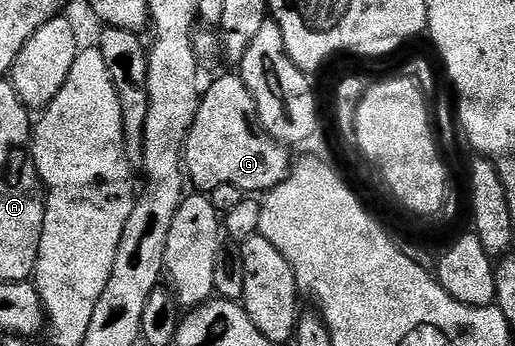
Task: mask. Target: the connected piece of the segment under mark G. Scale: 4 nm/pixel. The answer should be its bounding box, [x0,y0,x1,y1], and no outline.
[184,76,292,195]

